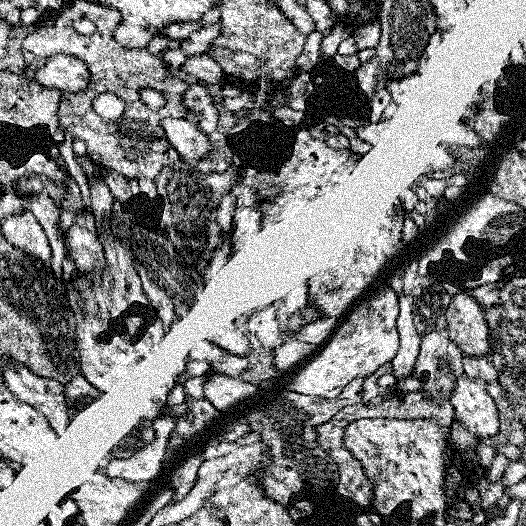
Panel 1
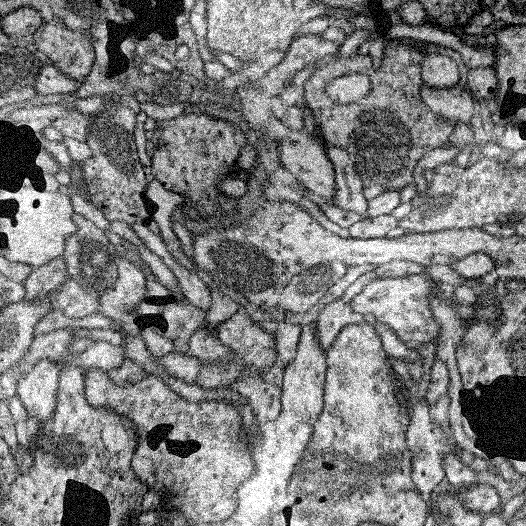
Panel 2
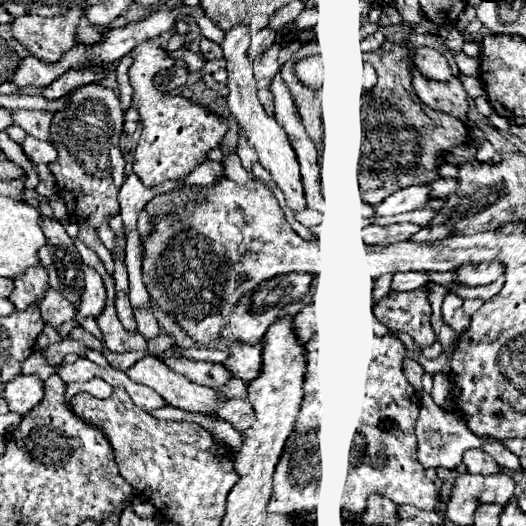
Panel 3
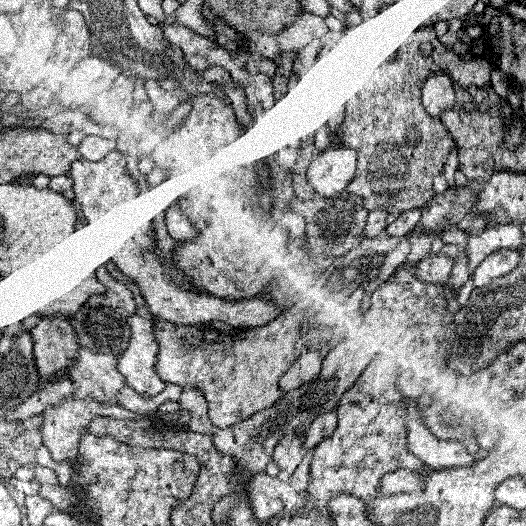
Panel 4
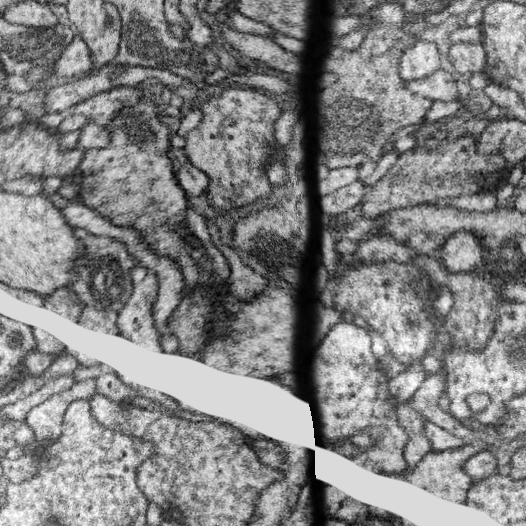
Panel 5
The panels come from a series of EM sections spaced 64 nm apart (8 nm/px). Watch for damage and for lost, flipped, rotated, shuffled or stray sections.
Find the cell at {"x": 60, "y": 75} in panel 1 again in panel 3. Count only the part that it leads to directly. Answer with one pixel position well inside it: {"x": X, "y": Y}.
{"x": 432, "y": 63}

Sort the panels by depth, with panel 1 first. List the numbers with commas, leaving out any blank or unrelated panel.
1, 4, 5, 2, 3

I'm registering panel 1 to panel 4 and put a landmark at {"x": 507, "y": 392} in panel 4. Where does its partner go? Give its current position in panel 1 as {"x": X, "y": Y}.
{"x": 21, "y": 393}

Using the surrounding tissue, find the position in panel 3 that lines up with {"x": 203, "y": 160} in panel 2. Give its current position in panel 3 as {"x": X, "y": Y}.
{"x": 190, "y": 147}

